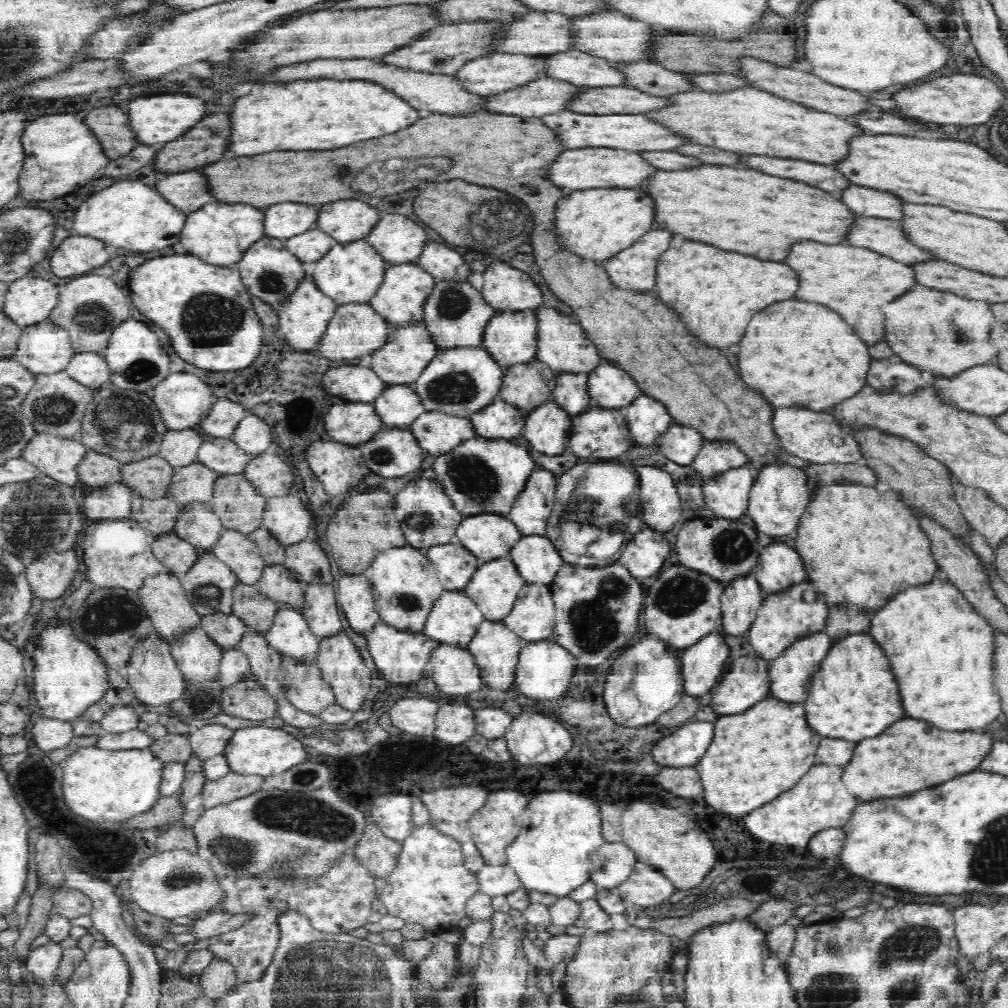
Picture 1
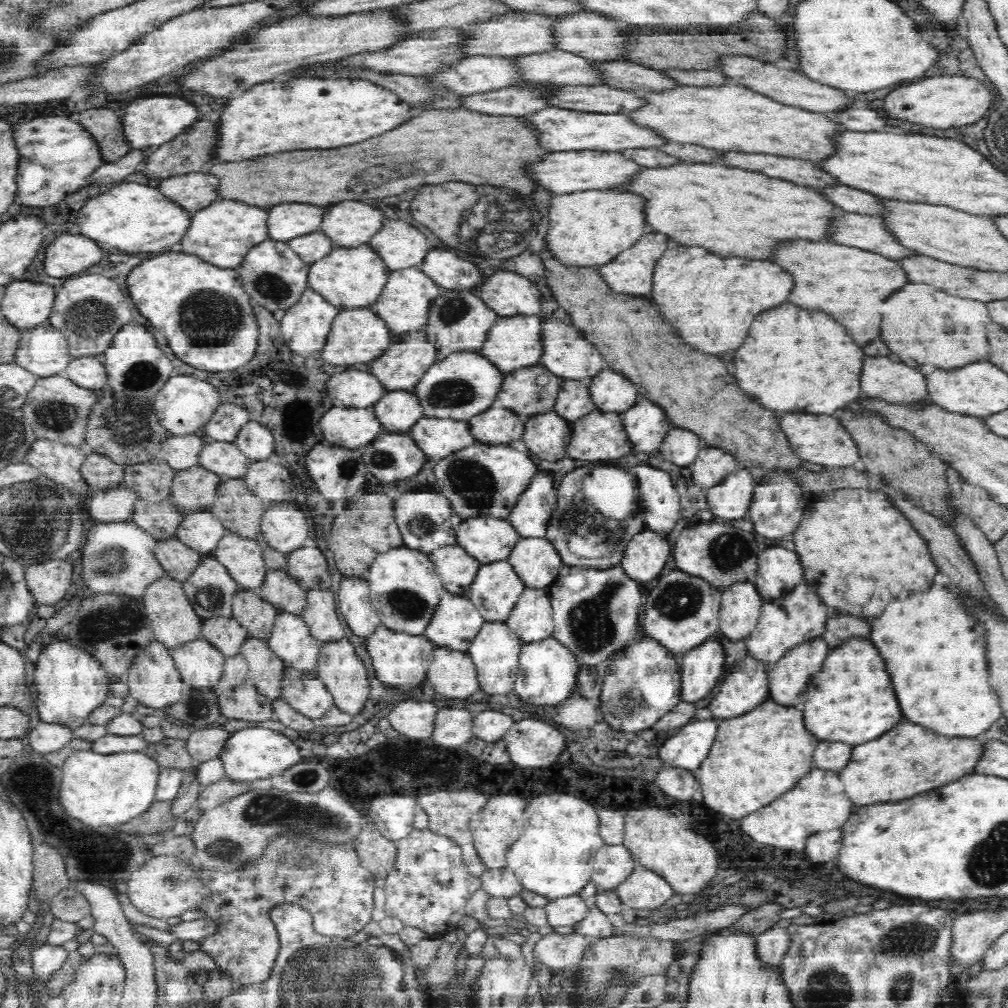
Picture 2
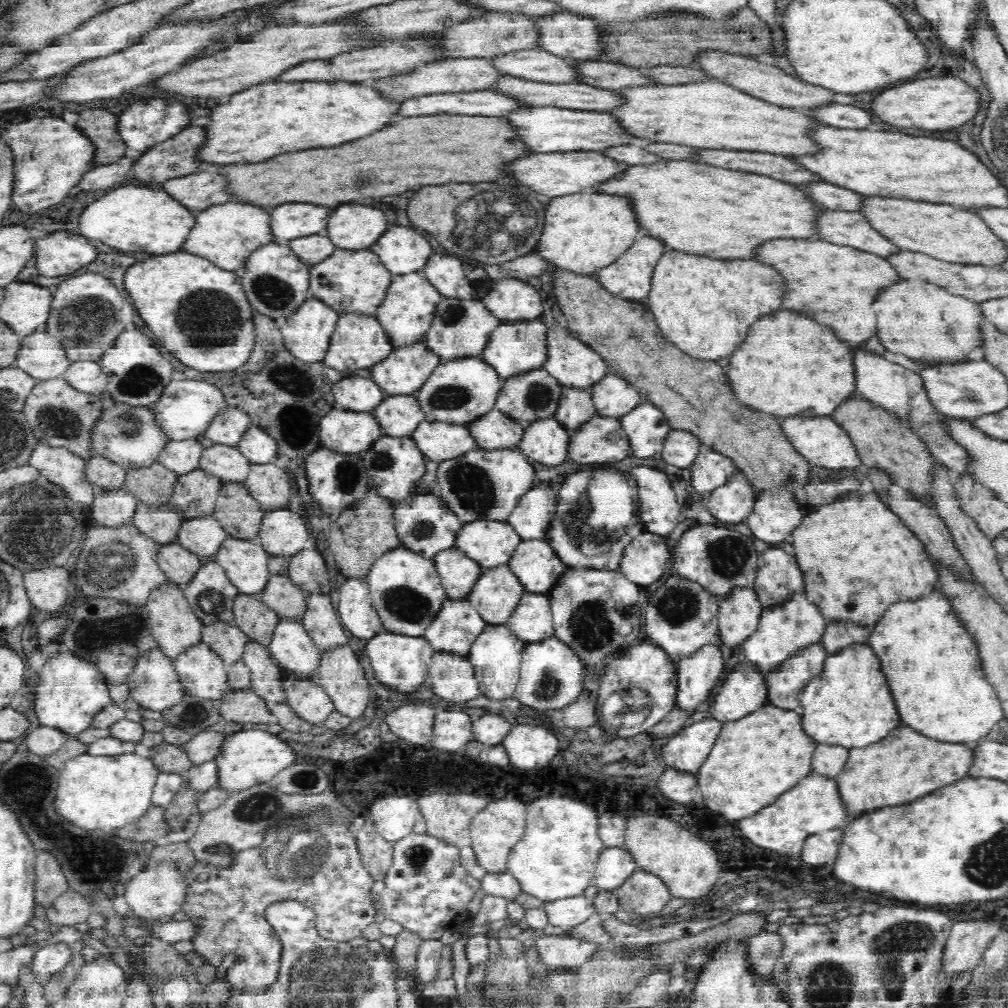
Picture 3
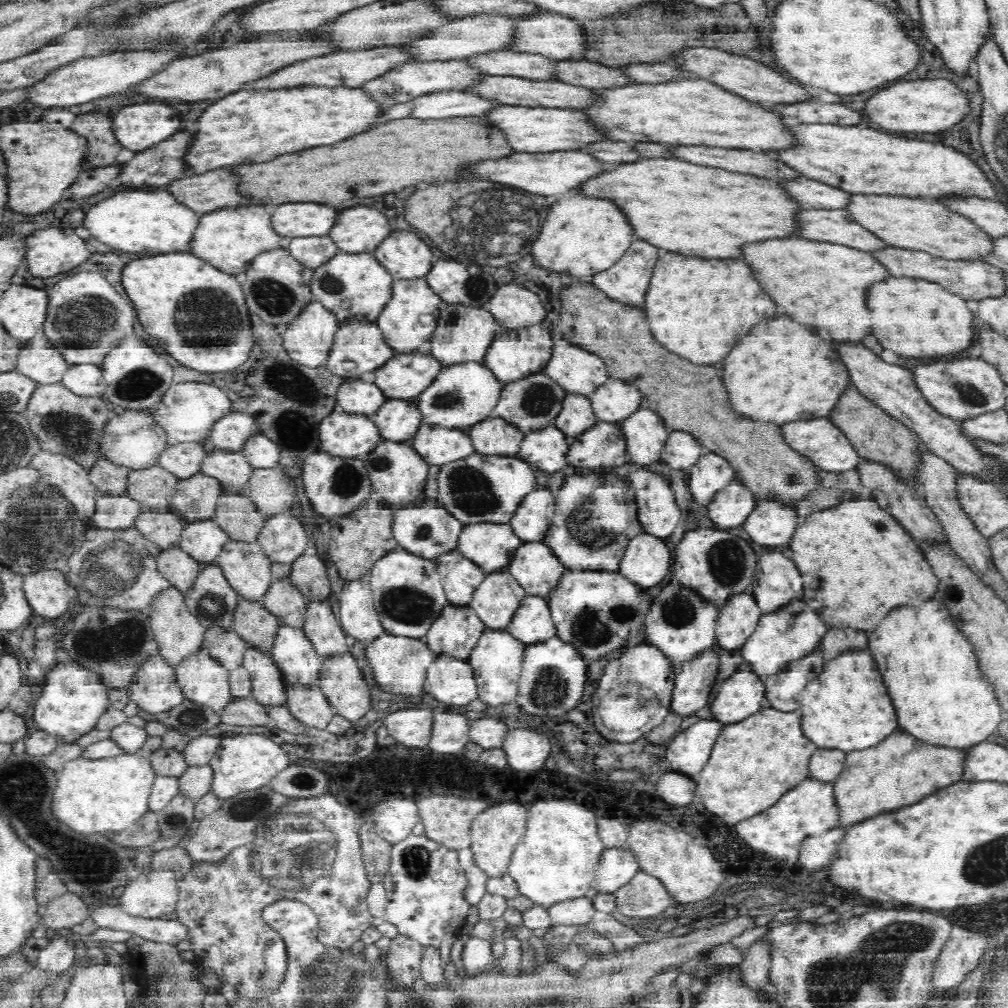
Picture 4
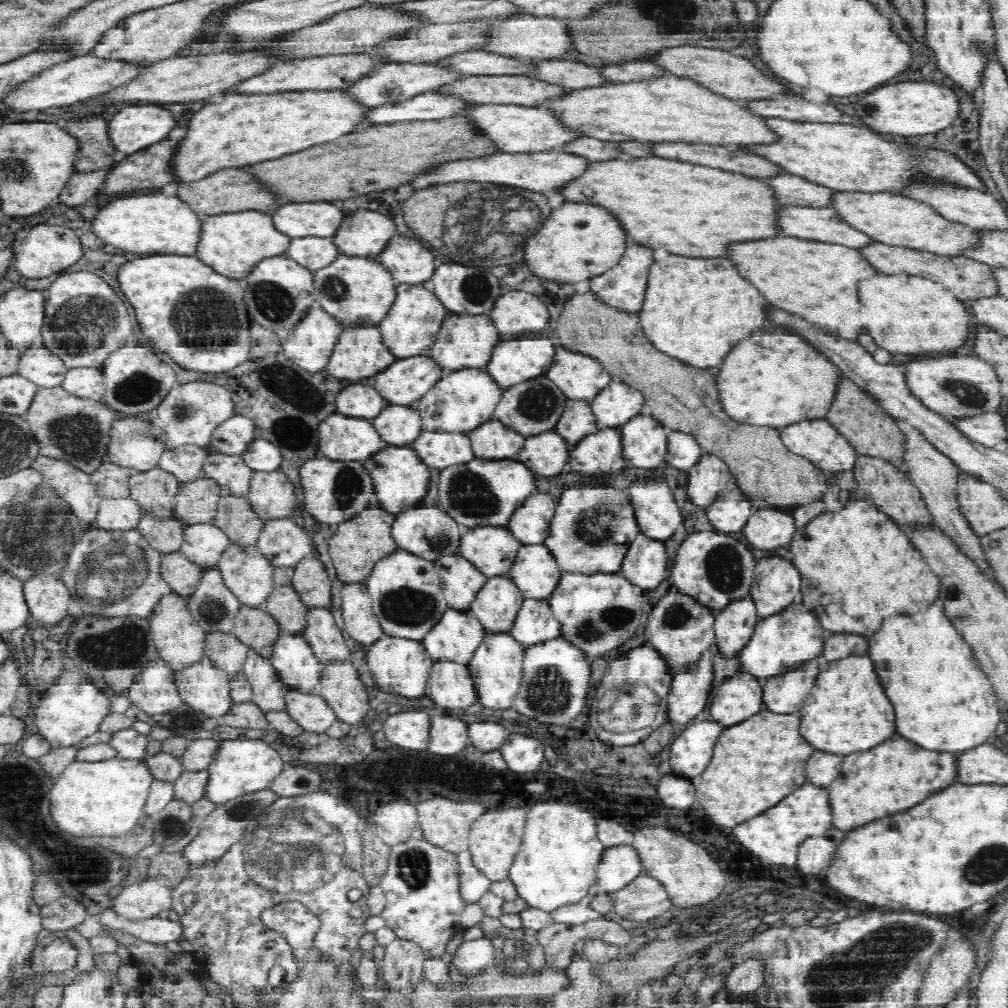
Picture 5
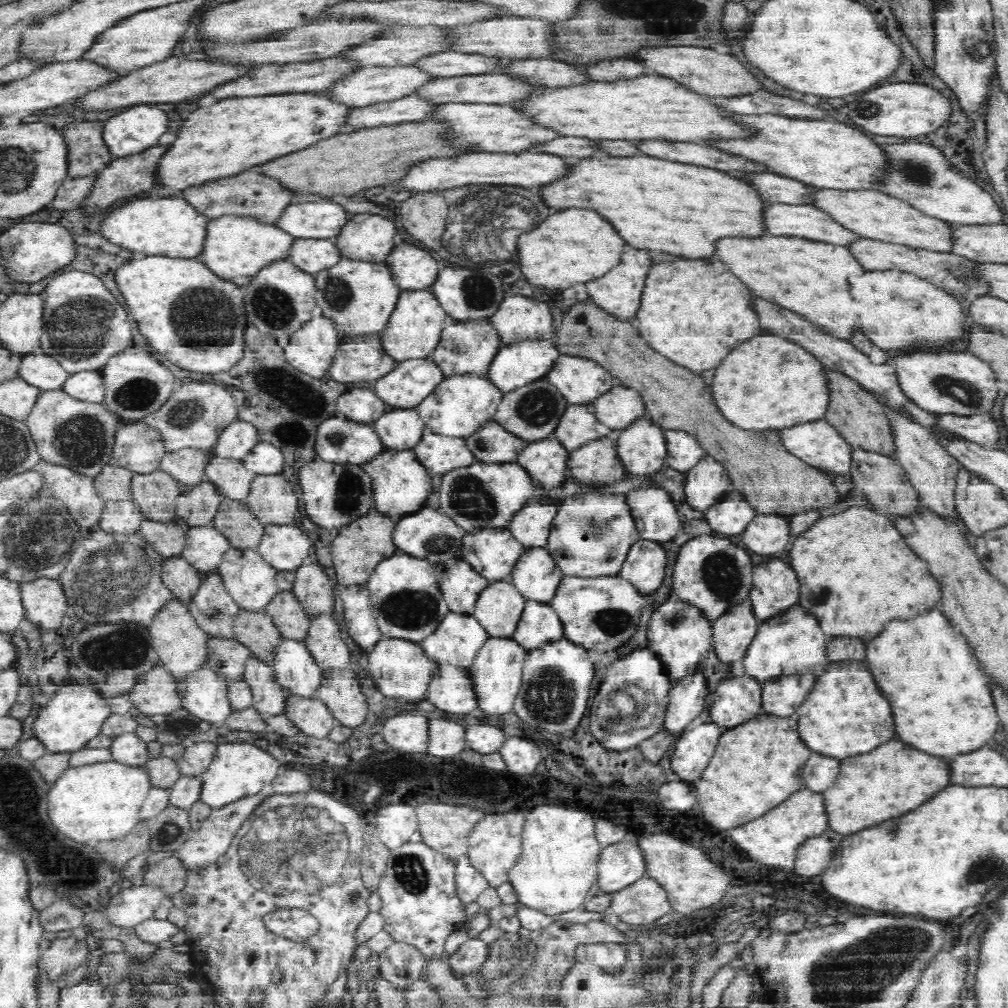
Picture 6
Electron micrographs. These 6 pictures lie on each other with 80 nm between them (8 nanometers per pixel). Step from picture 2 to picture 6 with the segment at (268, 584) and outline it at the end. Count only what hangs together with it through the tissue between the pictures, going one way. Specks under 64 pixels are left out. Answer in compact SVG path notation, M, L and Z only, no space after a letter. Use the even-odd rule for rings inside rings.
M279 590L263 610L283 637L303 640L308 634L308 620L311 615L303 609L293 591Z

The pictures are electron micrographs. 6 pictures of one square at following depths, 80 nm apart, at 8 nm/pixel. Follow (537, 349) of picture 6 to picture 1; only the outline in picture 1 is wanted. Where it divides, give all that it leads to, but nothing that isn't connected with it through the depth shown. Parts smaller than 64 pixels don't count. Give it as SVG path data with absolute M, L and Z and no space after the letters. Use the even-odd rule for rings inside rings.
M534 310L496 311L485 327L482 345L505 368L514 362L528 363L536 358L537 334Z

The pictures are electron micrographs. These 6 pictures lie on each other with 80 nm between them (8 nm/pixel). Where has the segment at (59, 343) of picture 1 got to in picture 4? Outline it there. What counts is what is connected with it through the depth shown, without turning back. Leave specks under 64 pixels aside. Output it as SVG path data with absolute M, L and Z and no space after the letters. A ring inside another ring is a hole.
M42 329L28 341L22 342L16 368L37 384L51 384L63 380L63 374L71 367Z

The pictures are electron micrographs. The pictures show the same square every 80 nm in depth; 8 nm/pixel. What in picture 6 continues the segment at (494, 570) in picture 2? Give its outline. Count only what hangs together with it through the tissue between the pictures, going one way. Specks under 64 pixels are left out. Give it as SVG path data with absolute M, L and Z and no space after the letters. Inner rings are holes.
M509 578L494 580L480 591L472 613L490 637L511 637L525 601L526 598Z

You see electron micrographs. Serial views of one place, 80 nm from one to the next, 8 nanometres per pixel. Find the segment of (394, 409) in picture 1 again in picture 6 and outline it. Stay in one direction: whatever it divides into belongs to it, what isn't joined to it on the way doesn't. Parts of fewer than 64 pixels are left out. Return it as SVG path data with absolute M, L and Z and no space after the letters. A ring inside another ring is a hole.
M389 407L372 423L385 448L412 449L420 442L424 421L415 408Z

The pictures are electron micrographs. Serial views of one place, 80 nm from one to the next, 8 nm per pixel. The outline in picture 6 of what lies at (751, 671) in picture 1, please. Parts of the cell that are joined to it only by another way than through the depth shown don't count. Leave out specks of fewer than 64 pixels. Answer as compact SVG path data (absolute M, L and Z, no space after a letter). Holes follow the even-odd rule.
M730 676L712 691L709 715L720 726L738 726L760 714L762 693L762 682L753 676Z

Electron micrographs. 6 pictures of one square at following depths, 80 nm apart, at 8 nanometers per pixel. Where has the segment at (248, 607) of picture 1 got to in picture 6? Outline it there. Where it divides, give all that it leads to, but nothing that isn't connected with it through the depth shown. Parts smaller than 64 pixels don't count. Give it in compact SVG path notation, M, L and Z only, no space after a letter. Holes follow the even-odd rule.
M241 608L233 629L238 642L247 646L258 658L272 663L275 648L283 636L264 610Z

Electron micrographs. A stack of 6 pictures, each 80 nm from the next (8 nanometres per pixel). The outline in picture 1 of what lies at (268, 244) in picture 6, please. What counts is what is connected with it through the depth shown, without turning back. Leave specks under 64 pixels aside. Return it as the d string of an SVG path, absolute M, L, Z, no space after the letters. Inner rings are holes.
M220 201L208 202L198 210L188 213L176 244L182 244L188 254L197 256L204 262L227 266L238 262L244 251L265 235L262 228L264 212L248 203L224 204Z

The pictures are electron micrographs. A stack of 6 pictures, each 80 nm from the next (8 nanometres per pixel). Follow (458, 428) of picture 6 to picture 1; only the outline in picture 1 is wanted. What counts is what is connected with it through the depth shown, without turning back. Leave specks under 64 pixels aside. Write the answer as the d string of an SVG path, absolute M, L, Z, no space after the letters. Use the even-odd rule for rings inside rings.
M482 344L476 347L448 347L438 350L436 356L428 362L421 376L414 382L414 388L423 399L425 410L442 410L448 414L458 412L464 417L469 417L498 397L505 370L506 368L496 361Z

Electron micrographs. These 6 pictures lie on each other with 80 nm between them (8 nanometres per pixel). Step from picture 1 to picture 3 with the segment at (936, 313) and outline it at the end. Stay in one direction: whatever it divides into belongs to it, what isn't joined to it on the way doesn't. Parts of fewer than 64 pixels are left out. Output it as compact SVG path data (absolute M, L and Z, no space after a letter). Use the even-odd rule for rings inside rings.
M914 279L892 286L892 290L876 302L876 314L878 336L886 349L894 354L924 362L959 365L968 361L974 348L984 349L983 321L986 321L986 315L982 302L953 295L932 283Z

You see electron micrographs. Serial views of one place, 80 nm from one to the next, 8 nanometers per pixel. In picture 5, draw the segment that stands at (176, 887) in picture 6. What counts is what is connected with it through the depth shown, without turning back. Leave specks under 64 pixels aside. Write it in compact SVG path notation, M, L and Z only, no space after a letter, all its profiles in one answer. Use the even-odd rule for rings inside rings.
M160 852L149 862L149 876L166 875L172 886L180 884L188 875L193 863L184 857L183 852Z

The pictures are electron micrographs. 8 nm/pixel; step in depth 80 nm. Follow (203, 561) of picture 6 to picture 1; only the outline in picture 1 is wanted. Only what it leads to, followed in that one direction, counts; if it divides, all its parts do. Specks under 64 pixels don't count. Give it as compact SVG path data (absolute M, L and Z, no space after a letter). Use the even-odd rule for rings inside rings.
M188 502L181 505L173 530L199 550L209 550L223 531L220 517L209 502Z

